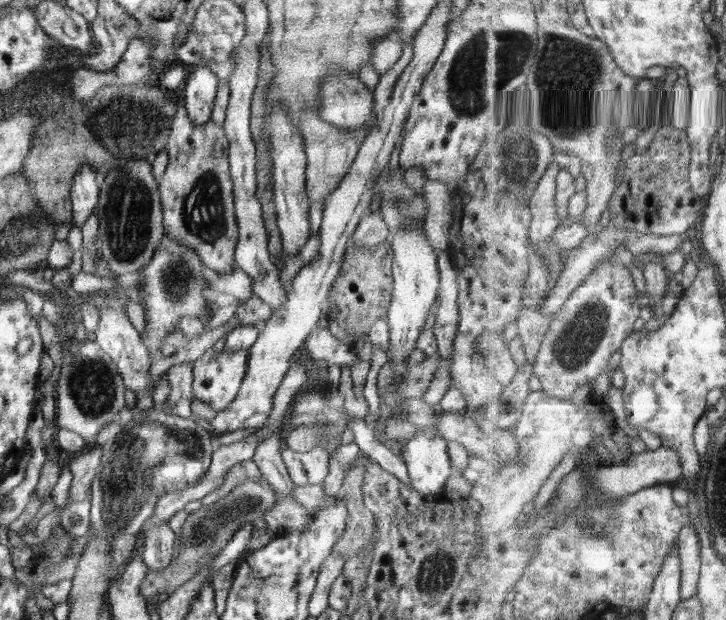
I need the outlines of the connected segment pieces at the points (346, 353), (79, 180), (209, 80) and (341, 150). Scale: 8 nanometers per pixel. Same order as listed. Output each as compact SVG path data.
M326 325L312 330L303 344L310 354L310 359L324 360L328 365L351 365L356 360L354 347L338 341Z
M83 164L75 173L71 185L72 218L74 226L84 226L84 221L97 209L100 190L95 182L95 169Z
M198 64L188 65L184 98L188 115L196 126L210 123L217 96L218 78L219 76L216 76L208 67Z
M305 108L299 117L301 134L305 140L307 154L306 190L310 200L326 204L328 195L339 186L347 175L353 161L356 159L361 143L368 134L368 125L361 126L358 130L342 130L329 123L319 121L319 117L311 108Z

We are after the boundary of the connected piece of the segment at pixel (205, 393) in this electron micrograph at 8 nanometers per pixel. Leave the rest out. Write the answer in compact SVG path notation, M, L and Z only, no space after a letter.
M238 350L238 352L223 352L212 354L206 351L204 355L196 359L192 366L193 396L201 400L212 413L228 408L239 392L246 367L248 366L250 350Z

